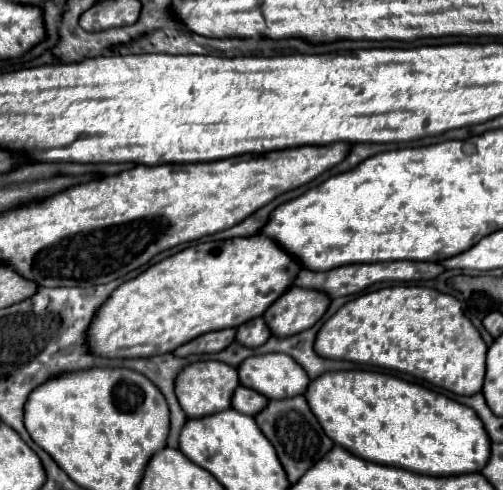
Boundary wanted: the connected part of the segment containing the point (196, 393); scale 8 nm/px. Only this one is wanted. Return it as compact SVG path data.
M197 361L187 365L187 371L179 375L179 383L175 383L175 393L187 417L199 419L231 409L231 399L237 387L239 387L239 373L235 367L221 361Z

